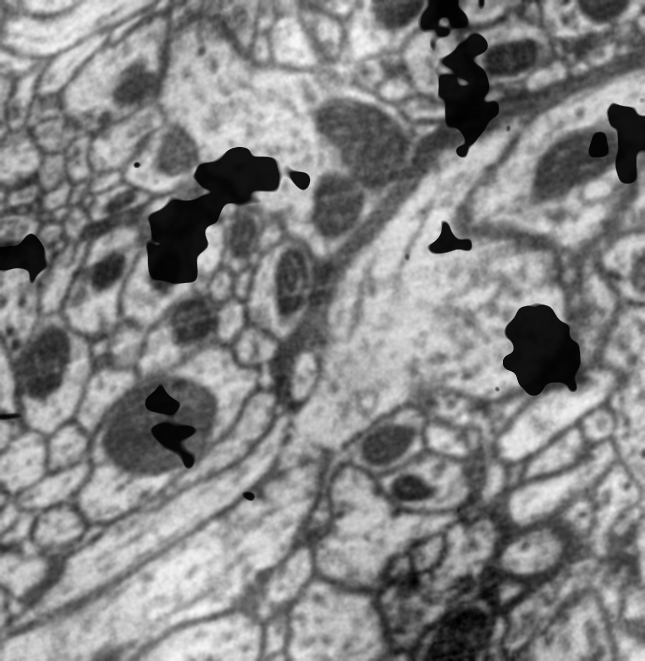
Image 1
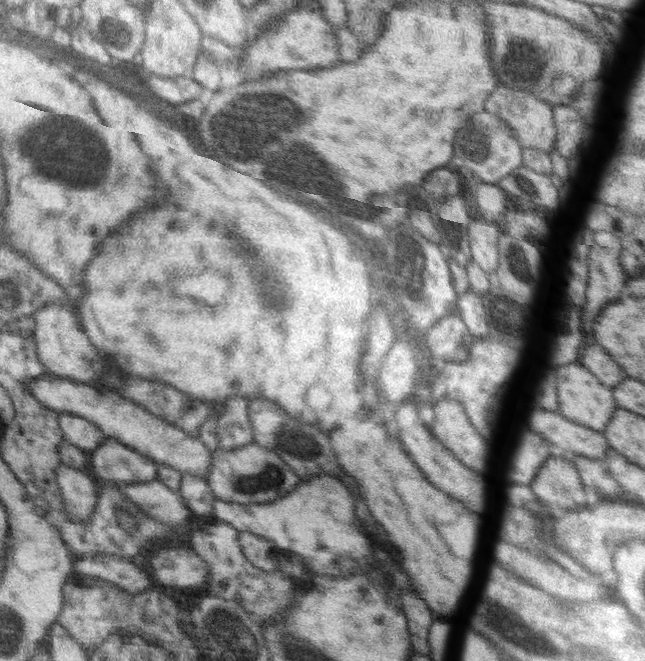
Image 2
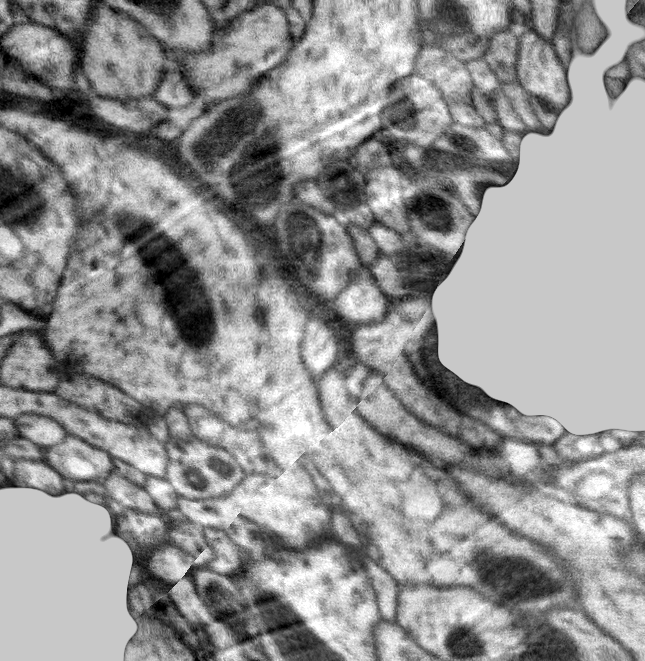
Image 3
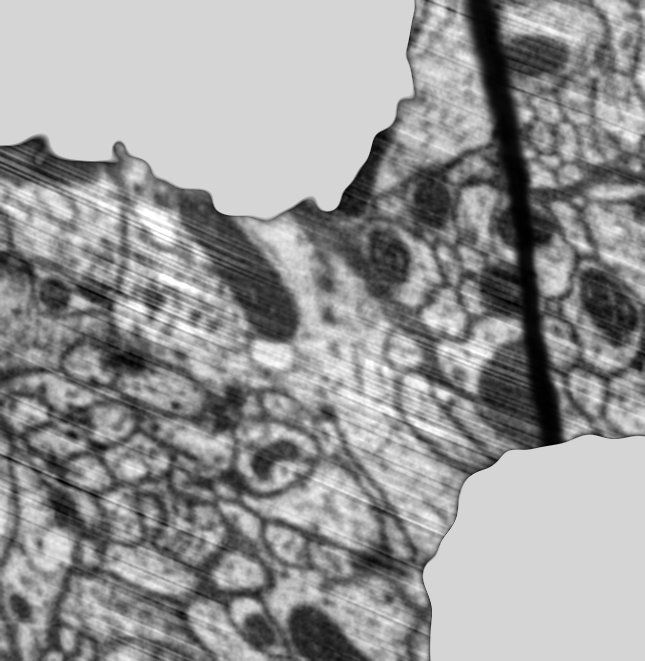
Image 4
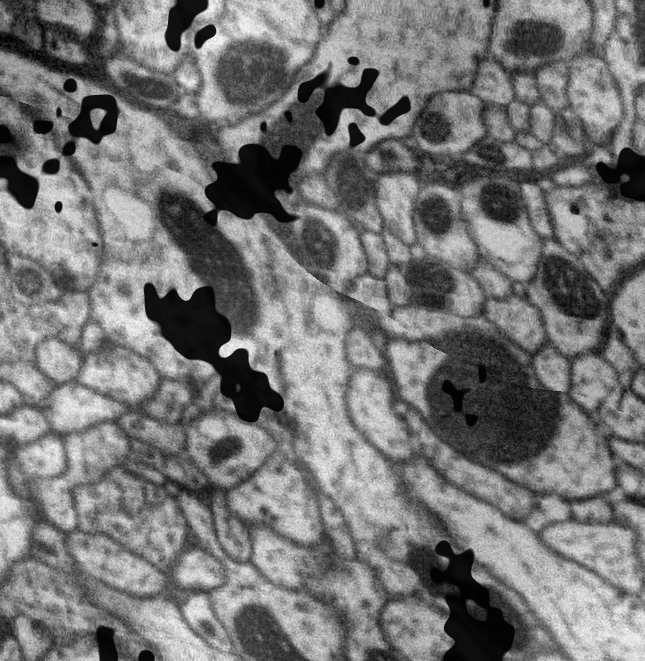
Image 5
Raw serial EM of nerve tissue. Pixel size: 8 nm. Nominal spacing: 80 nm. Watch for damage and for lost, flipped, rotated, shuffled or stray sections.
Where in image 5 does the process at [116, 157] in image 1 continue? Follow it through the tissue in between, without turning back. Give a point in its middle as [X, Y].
[493, 84]

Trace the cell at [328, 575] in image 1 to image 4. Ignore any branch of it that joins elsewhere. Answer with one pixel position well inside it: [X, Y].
[330, 505]

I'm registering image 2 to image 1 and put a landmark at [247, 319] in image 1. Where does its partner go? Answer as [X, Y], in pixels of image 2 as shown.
[458, 315]

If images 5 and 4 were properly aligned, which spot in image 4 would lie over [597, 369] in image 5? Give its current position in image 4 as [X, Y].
[631, 381]

